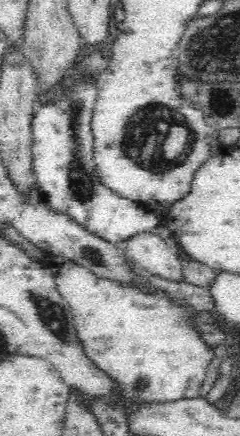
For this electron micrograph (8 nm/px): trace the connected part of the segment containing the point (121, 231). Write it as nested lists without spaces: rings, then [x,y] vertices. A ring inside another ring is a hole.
[[[84,76],[84,80],[78,81],[70,92],[65,91],[34,114],[34,142],[31,148],[33,174],[44,204],[54,214],[65,214],[69,220],[110,244],[128,242],[130,238],[144,232],[154,233],[158,226],[158,216],[154,214],[154,210],[142,208],[137,202],[118,197],[102,184],[97,175],[90,130],[94,106],[96,88],[88,86],[88,80]]]

